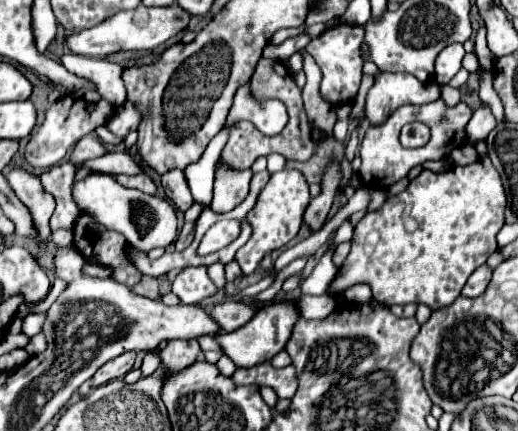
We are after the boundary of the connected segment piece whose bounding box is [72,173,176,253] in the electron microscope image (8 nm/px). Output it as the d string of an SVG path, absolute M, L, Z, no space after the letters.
M94 173L76 183L72 187L72 195L82 211L92 213L96 221L106 229L122 233L136 249L144 249L148 253L154 247L168 247L176 239L176 211L166 199L158 195L146 195L138 189L126 189L104 173Z

